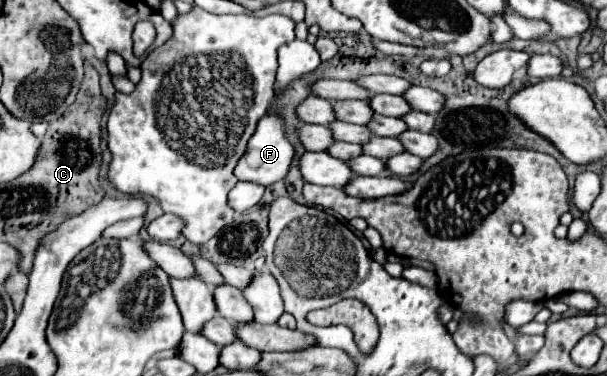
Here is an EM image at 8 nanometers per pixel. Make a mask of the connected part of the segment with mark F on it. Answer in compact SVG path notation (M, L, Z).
M273 109L267 111L265 117L261 117L253 137L249 139L249 145L247 145L247 151L245 155L237 161L233 173L239 181L251 181L251 183L257 183L257 185L263 185L263 187L269 187L273 183L277 183L279 179L283 179L287 175L287 169L293 161L293 145L285 139L285 133L283 133L283 121L277 117L277 113Z

